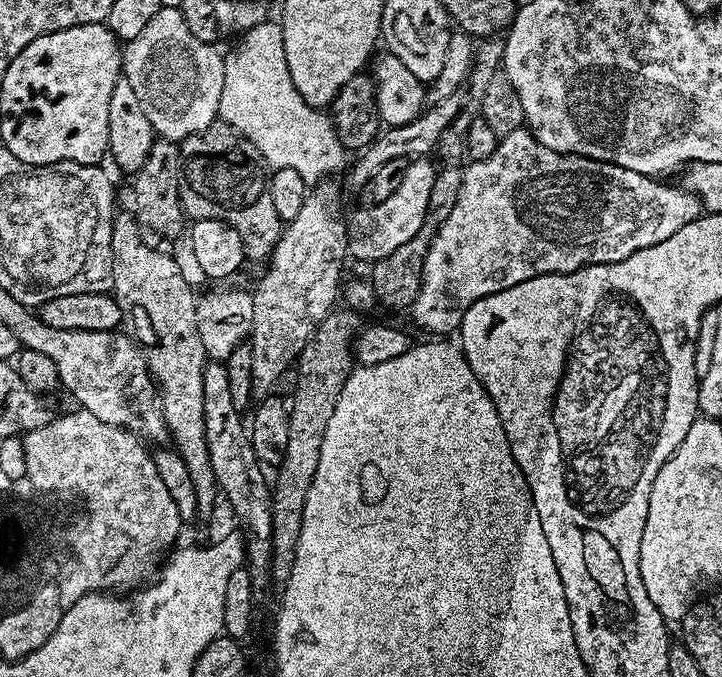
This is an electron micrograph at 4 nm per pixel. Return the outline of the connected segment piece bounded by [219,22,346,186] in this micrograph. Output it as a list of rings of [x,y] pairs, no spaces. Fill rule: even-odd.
[[[265,22],[254,26],[239,37],[236,49],[224,56],[224,77],[222,78],[222,98],[219,119],[225,120],[234,130],[238,130],[262,154],[262,158],[273,169],[293,168],[302,174],[309,186],[331,177],[344,164],[346,149],[332,125],[332,117],[327,111],[313,108],[302,98],[290,78],[286,66],[286,50],[282,42],[279,23]]]

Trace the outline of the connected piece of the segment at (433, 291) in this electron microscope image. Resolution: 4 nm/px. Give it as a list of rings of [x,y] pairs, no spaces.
[[[521,130],[503,137],[497,149],[485,161],[471,161],[464,169],[464,181],[450,216],[435,229],[435,236],[430,242],[428,253],[424,259],[424,277],[418,290],[418,298],[414,298],[410,315],[416,319],[420,328],[428,332],[452,332],[459,329],[464,311],[476,300],[487,296],[498,296],[508,288],[519,288],[522,282],[551,276],[554,272],[578,272],[587,264],[623,264],[626,258],[635,256],[638,250],[654,248],[658,242],[666,242],[670,234],[678,234],[682,226],[695,224],[702,215],[702,205],[692,192],[685,192],[683,187],[672,184],[660,184],[659,179],[643,176],[634,170],[626,170],[626,166],[611,164],[605,160],[595,160],[589,156],[567,156],[564,152],[555,152],[542,146],[532,137],[532,133]]]

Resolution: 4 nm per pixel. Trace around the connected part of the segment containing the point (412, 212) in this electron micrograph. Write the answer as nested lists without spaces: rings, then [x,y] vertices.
[[[416,158],[411,161],[402,178],[402,186],[386,198],[386,202],[378,202],[367,206],[357,207],[352,220],[347,221],[348,225],[348,254],[354,261],[368,260],[375,262],[386,258],[386,254],[394,254],[402,242],[410,242],[428,219],[428,203],[430,202],[431,190],[437,174],[437,165],[430,162],[428,158]]]

